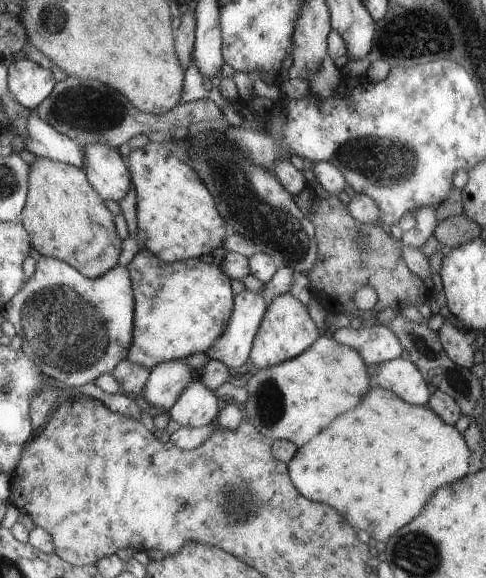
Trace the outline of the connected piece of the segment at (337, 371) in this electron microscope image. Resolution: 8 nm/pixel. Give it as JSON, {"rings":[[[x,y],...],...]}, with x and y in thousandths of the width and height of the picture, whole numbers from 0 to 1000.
{"rings":[[[658,580],[607,619],[551,635],[514,637],[494,663],[508,676],[506,694],[496,701],[502,725],[543,756],[560,763],[593,761],[617,773],[693,718],[737,697],[759,675],[761,649],[739,609]]]}

